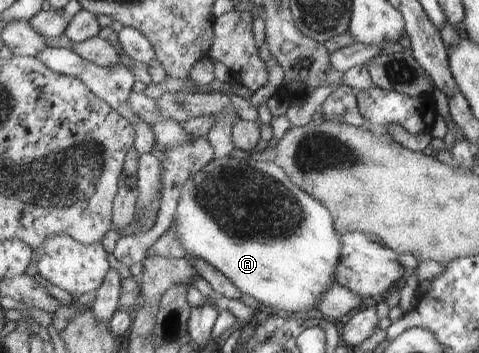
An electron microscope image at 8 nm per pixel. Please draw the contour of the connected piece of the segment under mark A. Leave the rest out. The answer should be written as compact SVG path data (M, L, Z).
M214 159L184 186L177 218L178 236L187 256L213 264L240 288L242 294L248 294L274 310L292 313L318 310L320 300L324 300L328 290L336 284L343 244L335 217L327 205L304 192L275 160Z

